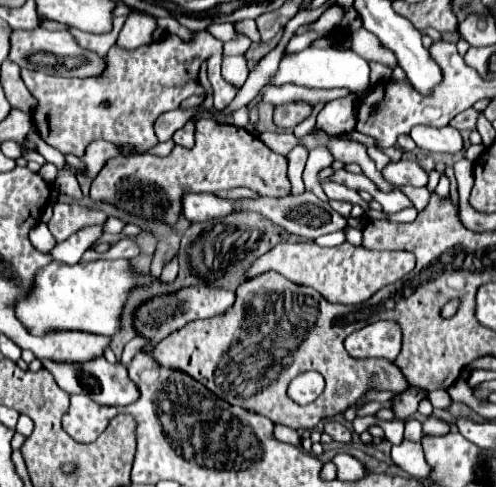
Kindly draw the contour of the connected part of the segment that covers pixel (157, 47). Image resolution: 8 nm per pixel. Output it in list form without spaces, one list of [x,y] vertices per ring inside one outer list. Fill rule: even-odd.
[[[201,31],[195,33],[195,39],[191,43],[181,41],[177,35],[165,35],[161,41],[147,43],[131,51],[115,43],[109,49],[111,65],[107,67],[105,75],[93,79],[65,79],[41,71],[21,69],[21,79],[37,99],[37,105],[33,109],[33,125],[39,137],[61,153],[85,153],[87,149],[83,161],[91,179],[107,159],[119,155],[117,147],[125,157],[139,155],[147,149],[149,153],[165,157],[171,153],[175,143],[159,143],[153,131],[153,123],[161,113],[177,109],[183,99],[205,93],[199,83],[199,67],[203,61],[207,61],[207,73],[215,93],[215,107],[223,109],[233,101],[237,91],[233,91],[221,79],[221,51],[223,43],[211,37],[207,31]],[[97,139],[105,139],[109,143]],[[155,143],[159,145],[155,147]]]

